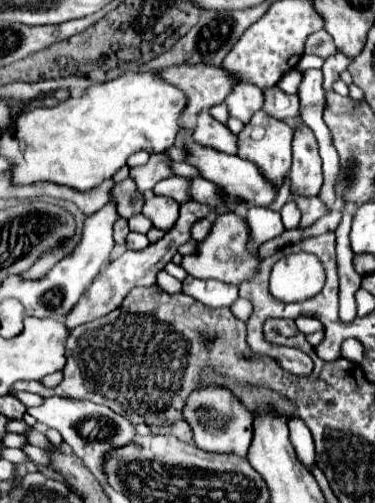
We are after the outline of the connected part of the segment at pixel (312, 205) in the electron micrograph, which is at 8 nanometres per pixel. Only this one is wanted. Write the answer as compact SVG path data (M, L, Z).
M293 197L293 201L299 205L303 217L301 217L301 223L299 223L299 229L305 229L305 227L311 227L317 219L321 219L323 215L329 213L329 209L325 207L325 203L319 199L319 197Z

